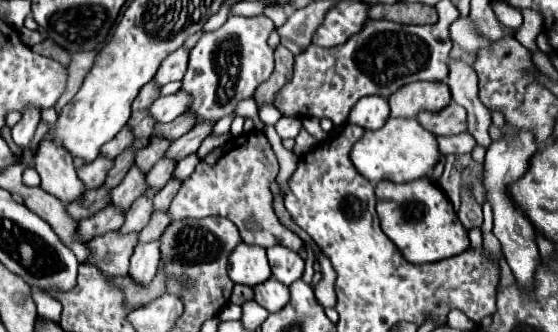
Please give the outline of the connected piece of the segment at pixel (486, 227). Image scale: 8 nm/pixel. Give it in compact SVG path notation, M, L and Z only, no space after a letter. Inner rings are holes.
M485 187L484 190L485 190L486 200L482 205L482 211L483 211L483 224L481 227L482 233L491 232L493 228L493 212L492 212L491 204L487 199L487 191Z

